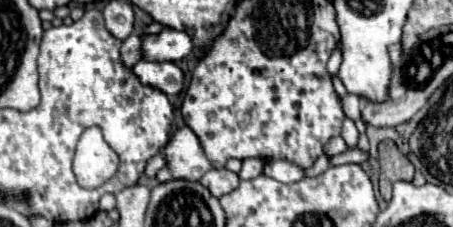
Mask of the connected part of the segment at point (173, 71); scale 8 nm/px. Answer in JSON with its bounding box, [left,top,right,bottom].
[134,59,184,95]

